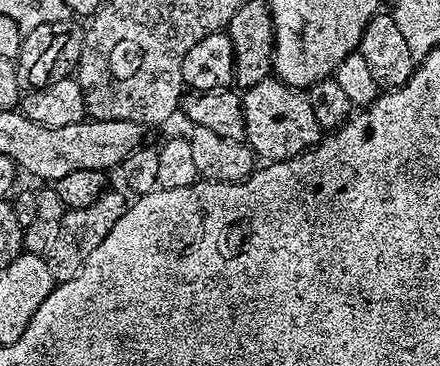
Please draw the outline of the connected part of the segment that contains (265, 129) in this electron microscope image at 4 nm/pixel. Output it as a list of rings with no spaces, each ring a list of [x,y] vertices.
[[[275,77],[268,78],[259,80],[243,95],[246,104],[253,103],[253,107],[250,104],[245,107],[247,139],[252,150],[260,158],[262,155],[265,161],[269,161],[274,158],[273,143],[286,143],[289,147],[297,147],[293,149],[316,147],[323,138],[323,132],[318,121],[315,121],[315,109],[308,94],[304,90],[285,86]]]

